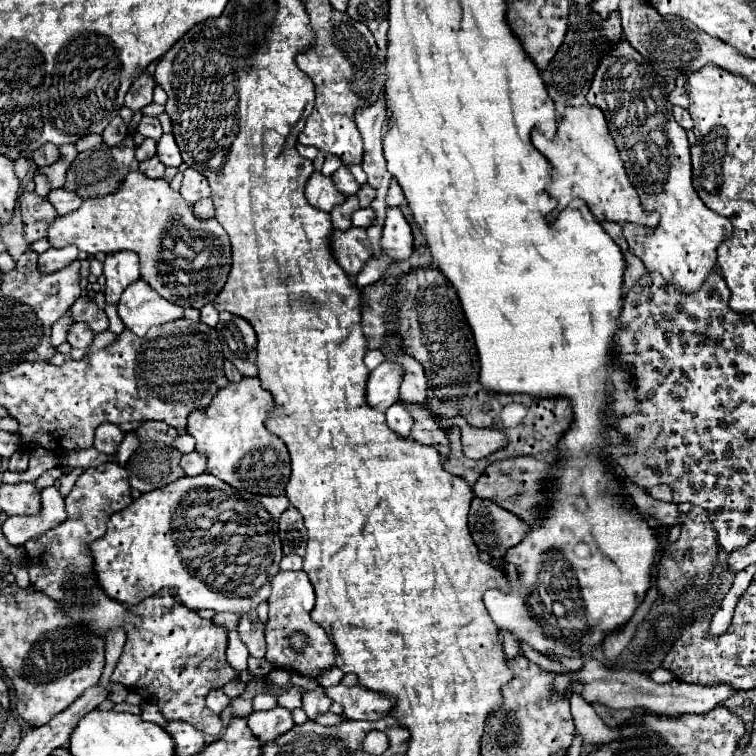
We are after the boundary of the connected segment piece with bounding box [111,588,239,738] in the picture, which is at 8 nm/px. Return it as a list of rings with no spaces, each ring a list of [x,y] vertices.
[[[161,588],[153,596],[145,598],[141,604],[131,606],[127,610],[141,618],[141,626],[131,626],[131,624],[125,626],[127,642],[123,646],[123,654],[117,662],[117,668],[111,676],[111,680],[141,694],[149,704],[155,704],[167,720],[185,720],[185,722],[193,724],[197,730],[217,738],[223,732],[223,722],[215,712],[211,712],[205,706],[205,696],[215,688],[223,688],[227,682],[231,682],[239,676],[237,670],[233,670],[225,660],[227,628],[217,626],[213,620],[203,620],[197,612],[193,612],[193,610],[185,608],[181,602],[173,600],[173,596],[169,594],[169,588]]]

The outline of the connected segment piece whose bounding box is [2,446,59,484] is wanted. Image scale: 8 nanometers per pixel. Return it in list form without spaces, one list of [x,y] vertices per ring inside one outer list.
[[[35,448],[30,452],[29,468],[25,472],[11,472],[5,470],[2,482],[15,484],[19,482],[34,482],[43,472],[58,466],[56,454],[43,448]]]

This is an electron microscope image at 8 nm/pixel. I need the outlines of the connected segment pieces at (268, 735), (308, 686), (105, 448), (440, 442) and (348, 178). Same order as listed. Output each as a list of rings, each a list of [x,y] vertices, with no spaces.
[[[281,706],[267,710],[267,712],[253,712],[247,718],[247,722],[249,722],[249,728],[253,730],[253,734],[259,738],[261,746],[265,746],[267,742],[275,740],[277,736],[289,732],[295,726],[291,712]]]
[[[295,672],[291,675],[291,683],[292,685],[296,685],[304,691],[315,690],[319,686],[318,681],[316,679],[307,678]]]
[[[101,424],[97,430],[95,430],[95,448],[103,454],[109,454],[109,456],[115,456],[117,452],[117,446],[121,444],[123,440],[123,432],[119,430],[119,426],[115,424]]]
[[[409,408],[409,412],[413,412],[415,418],[411,438],[421,444],[433,444],[443,456],[449,456],[449,438],[437,428],[437,424],[433,424],[433,420],[429,420],[429,414],[421,412],[421,408]]]
[[[341,166],[335,174],[333,174],[333,182],[337,184],[337,188],[339,188],[339,192],[341,194],[345,194],[345,196],[353,196],[353,194],[357,194],[359,192],[359,182],[353,178],[353,174],[349,172],[349,168],[345,168],[345,166]]]

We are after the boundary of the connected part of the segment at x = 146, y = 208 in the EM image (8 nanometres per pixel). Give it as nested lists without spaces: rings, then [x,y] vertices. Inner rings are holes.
[[[129,172],[127,180],[117,188],[117,192],[95,198],[95,200],[83,200],[81,208],[57,216],[53,224],[47,230],[47,240],[53,248],[63,248],[67,244],[75,244],[79,250],[87,254],[97,252],[119,252],[119,250],[131,250],[139,256],[141,266],[141,278],[163,298],[167,298],[173,304],[179,304],[181,308],[203,308],[205,304],[213,302],[213,296],[221,290],[221,284],[225,284],[229,274],[229,260],[231,260],[231,248],[229,238],[225,236],[225,230],[215,220],[201,220],[193,214],[193,204],[183,200],[179,192],[175,192],[169,182],[147,178],[141,172]],[[189,270],[197,270],[197,276],[189,276]]]

